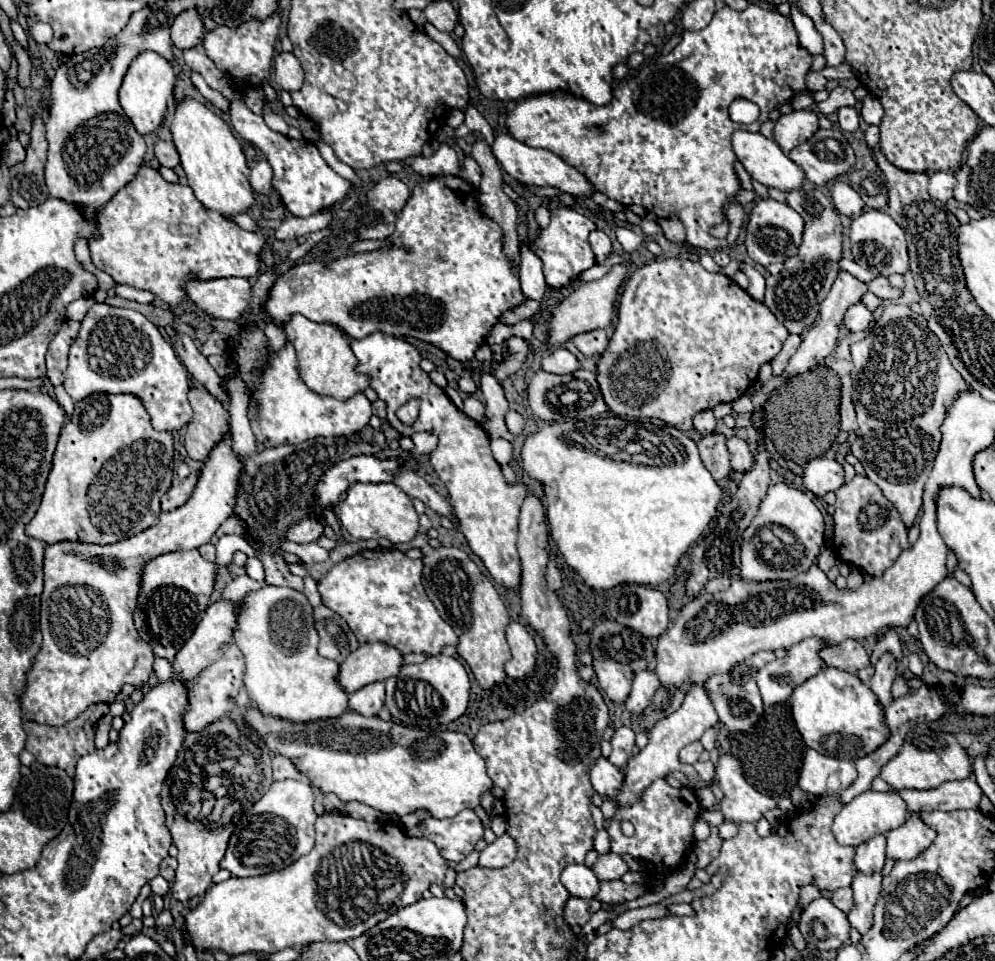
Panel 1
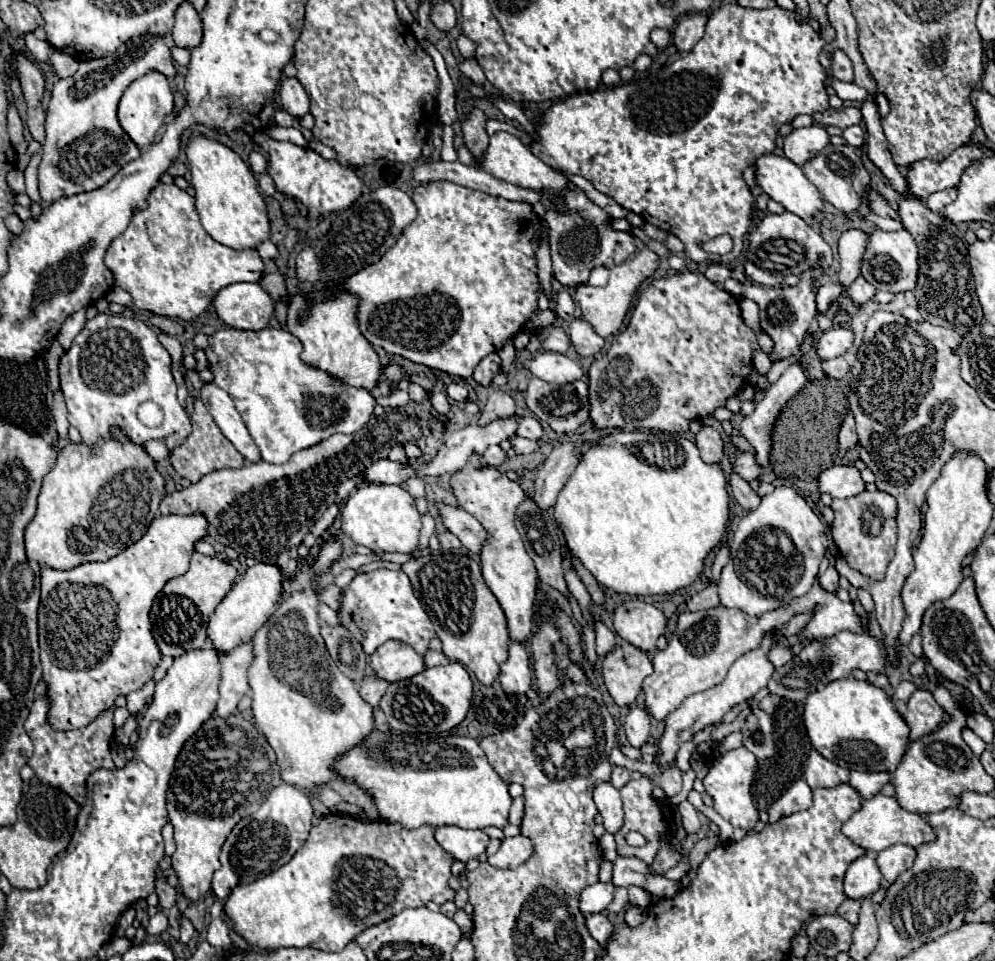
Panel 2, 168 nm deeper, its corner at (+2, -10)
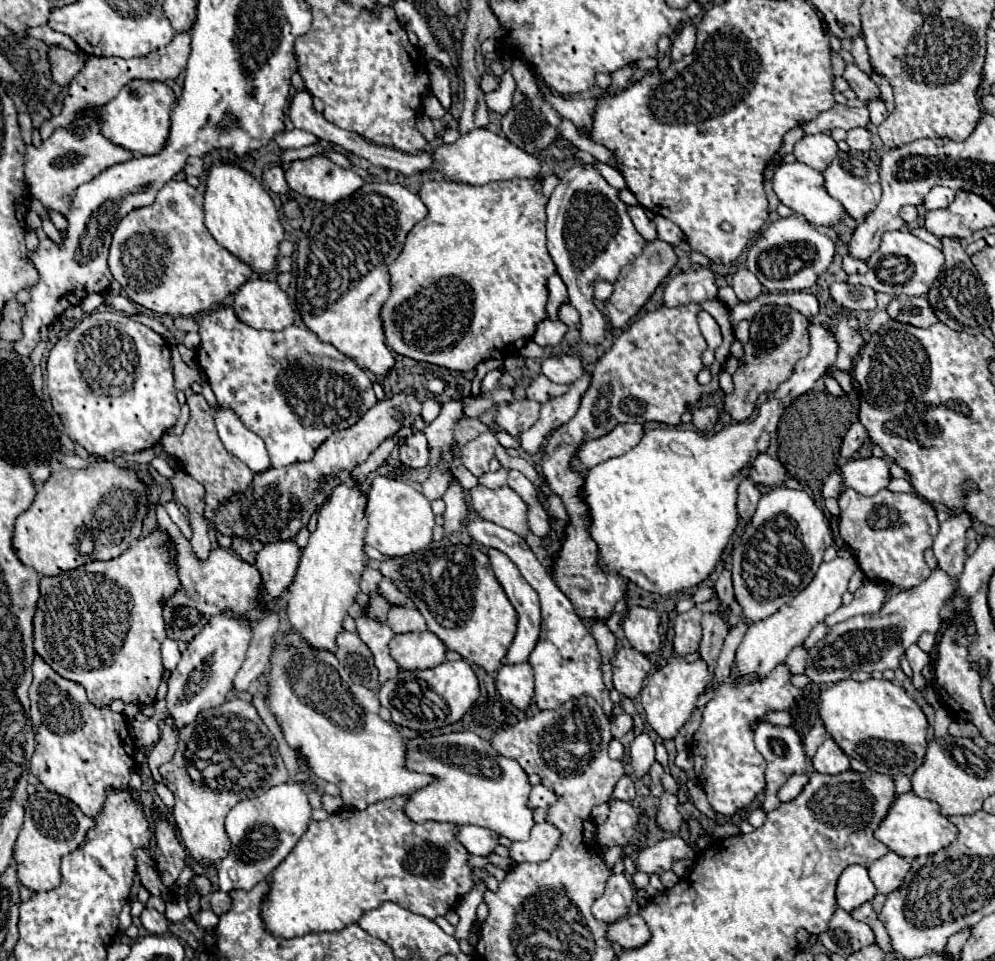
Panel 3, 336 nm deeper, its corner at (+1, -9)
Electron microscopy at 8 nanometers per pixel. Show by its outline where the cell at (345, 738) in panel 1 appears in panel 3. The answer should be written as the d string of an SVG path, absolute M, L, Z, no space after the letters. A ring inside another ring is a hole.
M471 731L415 737L405 741L405 769L431 775L433 781L407 795L405 815L415 823L447 821L455 825L487 827L511 841L527 839L533 817L527 807L531 791L527 773L515 763L499 755L489 741Z

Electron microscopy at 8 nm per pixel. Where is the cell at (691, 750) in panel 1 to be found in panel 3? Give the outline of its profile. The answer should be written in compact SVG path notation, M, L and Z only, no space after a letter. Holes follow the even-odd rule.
M663 791L663 795L661 795L661 807L659 807L659 813L657 813L657 823L665 831L677 831L681 821L683 821L679 811L677 811L677 805L679 805L677 795Z

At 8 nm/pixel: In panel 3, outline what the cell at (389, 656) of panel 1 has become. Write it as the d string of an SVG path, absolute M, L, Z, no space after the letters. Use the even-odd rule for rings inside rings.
M431 631L395 635L389 643L389 651L403 671L431 669L445 661L445 645Z

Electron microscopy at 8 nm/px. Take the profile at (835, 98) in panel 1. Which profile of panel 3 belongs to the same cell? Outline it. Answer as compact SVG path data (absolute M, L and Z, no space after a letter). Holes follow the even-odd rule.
M833 105L829 111L823 111L819 117L803 125L805 133L827 133L835 127L845 131L853 127L865 127L869 123L867 107L847 107L847 105Z

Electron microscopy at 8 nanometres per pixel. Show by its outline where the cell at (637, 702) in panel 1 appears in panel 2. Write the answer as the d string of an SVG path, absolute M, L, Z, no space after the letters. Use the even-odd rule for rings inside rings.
M634 706L630 710L630 714L626 716L624 730L626 730L628 742L634 748L642 748L648 742L648 738L650 738L650 716L648 716L648 712Z

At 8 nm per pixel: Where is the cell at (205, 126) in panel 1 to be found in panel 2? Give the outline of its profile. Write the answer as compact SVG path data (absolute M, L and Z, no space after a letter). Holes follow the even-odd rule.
M194 136L188 144L192 186L196 190L196 208L204 230L220 244L248 250L270 240L270 218L266 202L258 190L258 182L244 160L228 146L206 136Z

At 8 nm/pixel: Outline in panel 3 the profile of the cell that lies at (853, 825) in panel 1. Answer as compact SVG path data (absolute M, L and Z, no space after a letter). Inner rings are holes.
M903 793L903 795L895 797L885 819L879 823L879 827L875 829L873 835L881 843L885 843L891 851L895 851L897 855L903 855L907 859L915 859L919 855L931 855L935 851L947 847L955 839L957 831L955 831L955 825L949 823L947 817L939 815L935 803L921 799L913 793Z

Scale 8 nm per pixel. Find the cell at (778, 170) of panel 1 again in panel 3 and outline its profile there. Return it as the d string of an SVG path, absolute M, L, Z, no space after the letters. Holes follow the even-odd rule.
M779 163L773 173L773 191L779 201L787 205L791 211L803 215L811 225L837 225L843 213L843 205L827 195L823 187L823 175L805 163Z

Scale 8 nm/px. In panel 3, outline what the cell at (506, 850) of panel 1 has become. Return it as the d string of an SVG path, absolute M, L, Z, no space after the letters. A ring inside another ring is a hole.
M539 823L533 825L531 835L527 841L513 841L509 847L509 859L517 861L517 863L541 863L545 859L549 859L551 851L557 847L559 843L559 831L555 827L551 827L549 823Z

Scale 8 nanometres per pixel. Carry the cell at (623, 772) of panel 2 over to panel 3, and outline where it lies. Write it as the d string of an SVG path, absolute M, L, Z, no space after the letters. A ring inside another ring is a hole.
M623 775L613 791L615 799L623 799L623 801L633 801L635 799L635 787L633 787L633 779L629 775Z

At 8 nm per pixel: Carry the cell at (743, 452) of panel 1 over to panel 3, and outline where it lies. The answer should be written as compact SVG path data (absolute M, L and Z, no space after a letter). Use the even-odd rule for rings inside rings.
M761 453L761 455L751 463L749 477L751 477L757 485L775 487L775 485L781 485L781 483L787 479L787 473L783 471L783 465L781 465L777 459L769 457L767 453Z

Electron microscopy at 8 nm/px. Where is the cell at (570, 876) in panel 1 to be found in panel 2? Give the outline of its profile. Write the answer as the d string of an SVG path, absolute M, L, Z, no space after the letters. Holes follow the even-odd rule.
M608 882L608 884L594 884L594 886L588 886L582 896L580 896L580 910L582 914L598 914L598 912L604 912L608 908L608 904L614 900L614 884Z

